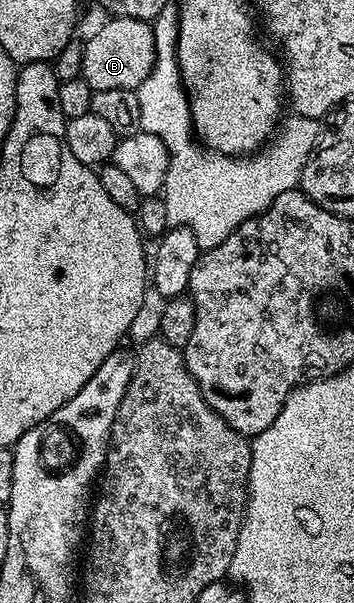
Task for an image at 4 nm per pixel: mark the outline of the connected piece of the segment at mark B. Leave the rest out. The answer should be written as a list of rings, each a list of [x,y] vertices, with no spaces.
[[[110,17],[107,20],[90,40],[85,40],[82,48],[84,65],[81,78],[95,92],[100,89],[133,91],[142,84],[144,77],[148,77],[148,73],[152,73],[152,65],[156,61],[154,28],[144,19]]]

